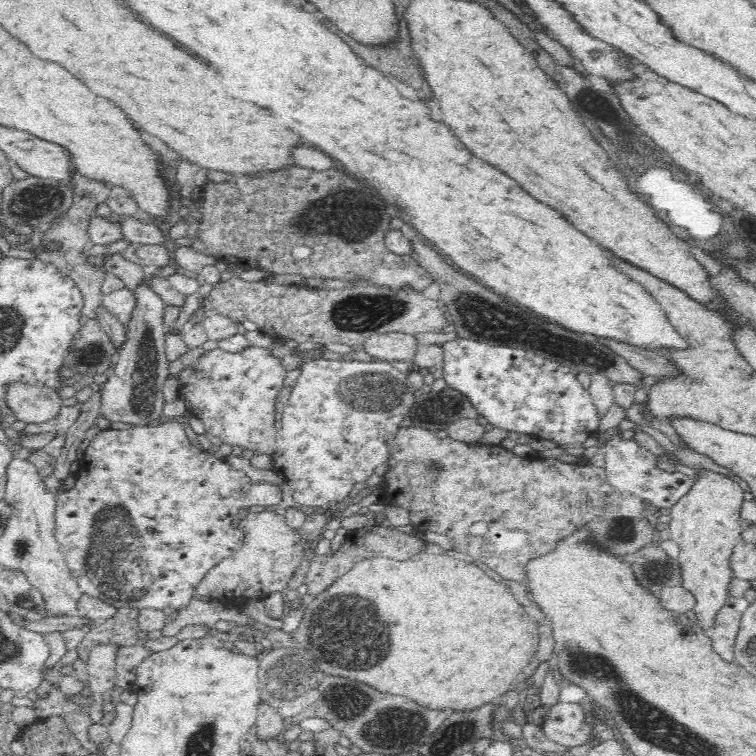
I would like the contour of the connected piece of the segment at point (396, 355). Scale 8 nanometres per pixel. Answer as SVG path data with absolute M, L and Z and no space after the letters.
M399 330L374 332L366 340L366 352L384 360L411 360L418 346L415 335Z

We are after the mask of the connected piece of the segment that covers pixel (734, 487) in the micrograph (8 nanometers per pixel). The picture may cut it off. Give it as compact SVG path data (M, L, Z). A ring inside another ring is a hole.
M706 468L695 470L696 478L692 479L688 490L684 490L684 494L680 494L663 512L670 516L669 536L679 546L677 561L681 566L681 584L695 596L693 611L706 629L728 596L732 574L728 558L733 546L742 542L740 508L744 502L744 490L728 474Z

